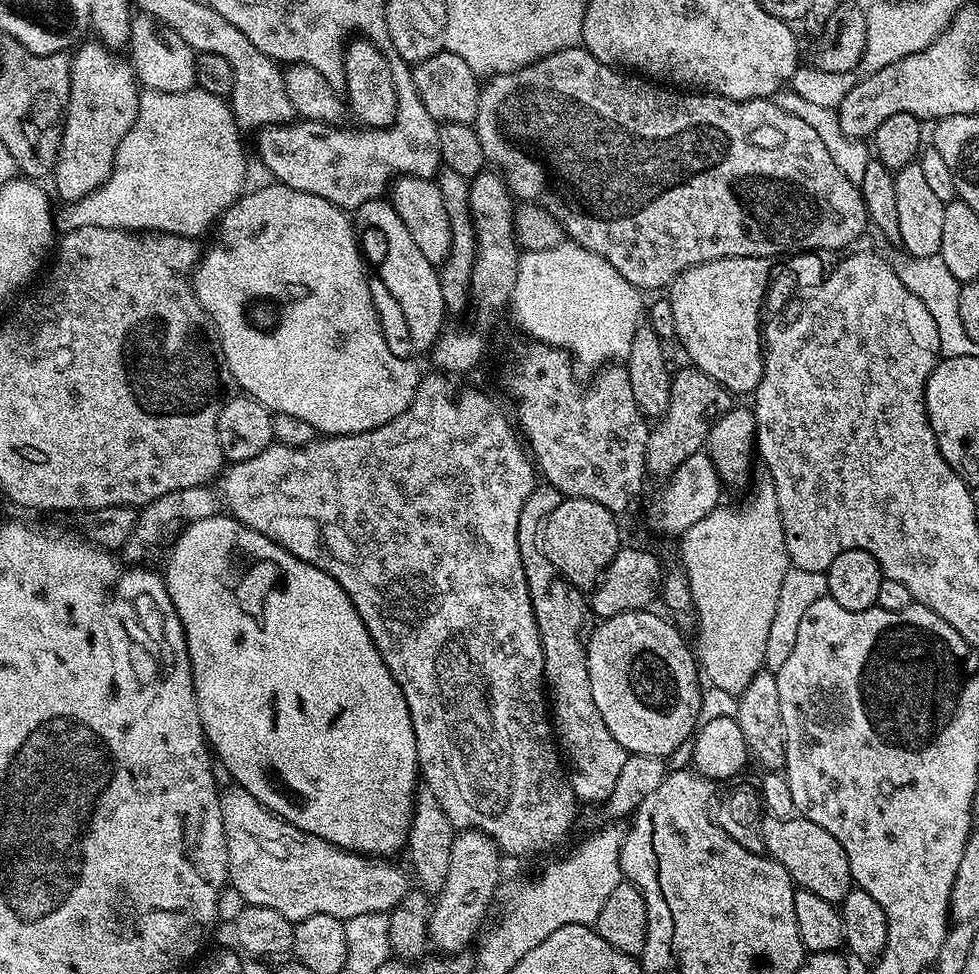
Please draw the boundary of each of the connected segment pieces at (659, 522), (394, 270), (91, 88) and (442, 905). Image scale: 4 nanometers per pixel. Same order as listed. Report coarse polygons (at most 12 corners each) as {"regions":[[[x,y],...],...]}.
{"regions":[[[694,453],[663,481],[648,524],[679,538],[721,503],[712,460]],[[391,199],[354,224],[384,239],[380,280],[408,340],[427,353],[446,327],[437,265],[426,262]],[[99,42],[71,57],[54,173],[64,202],[108,181],[138,118],[131,63]],[[457,831],[428,939],[463,952],[500,884],[500,848]]]}

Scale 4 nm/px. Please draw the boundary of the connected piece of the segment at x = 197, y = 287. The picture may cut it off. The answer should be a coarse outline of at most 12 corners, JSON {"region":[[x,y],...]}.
{"region":[[279,182],[192,289],[235,387],[324,436],[422,372],[384,337],[345,209]]}

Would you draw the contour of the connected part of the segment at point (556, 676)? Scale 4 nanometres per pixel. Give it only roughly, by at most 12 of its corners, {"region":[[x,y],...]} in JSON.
{"region":[[564,497],[518,514],[550,723],[577,801],[603,805],[630,753],[590,694],[581,589],[540,548]]}

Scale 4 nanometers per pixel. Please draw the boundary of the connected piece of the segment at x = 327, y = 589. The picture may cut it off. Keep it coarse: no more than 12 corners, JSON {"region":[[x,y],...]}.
{"region":[[227,514],[162,575],[204,737],[395,857],[406,698],[346,590]]}

